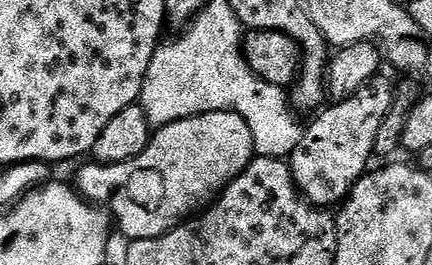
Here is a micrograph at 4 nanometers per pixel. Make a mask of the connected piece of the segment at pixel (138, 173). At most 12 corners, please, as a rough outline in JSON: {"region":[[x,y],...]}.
{"region":[[239,113],[156,128],[131,161],[78,169],[126,240],[208,207],[253,158]]}

